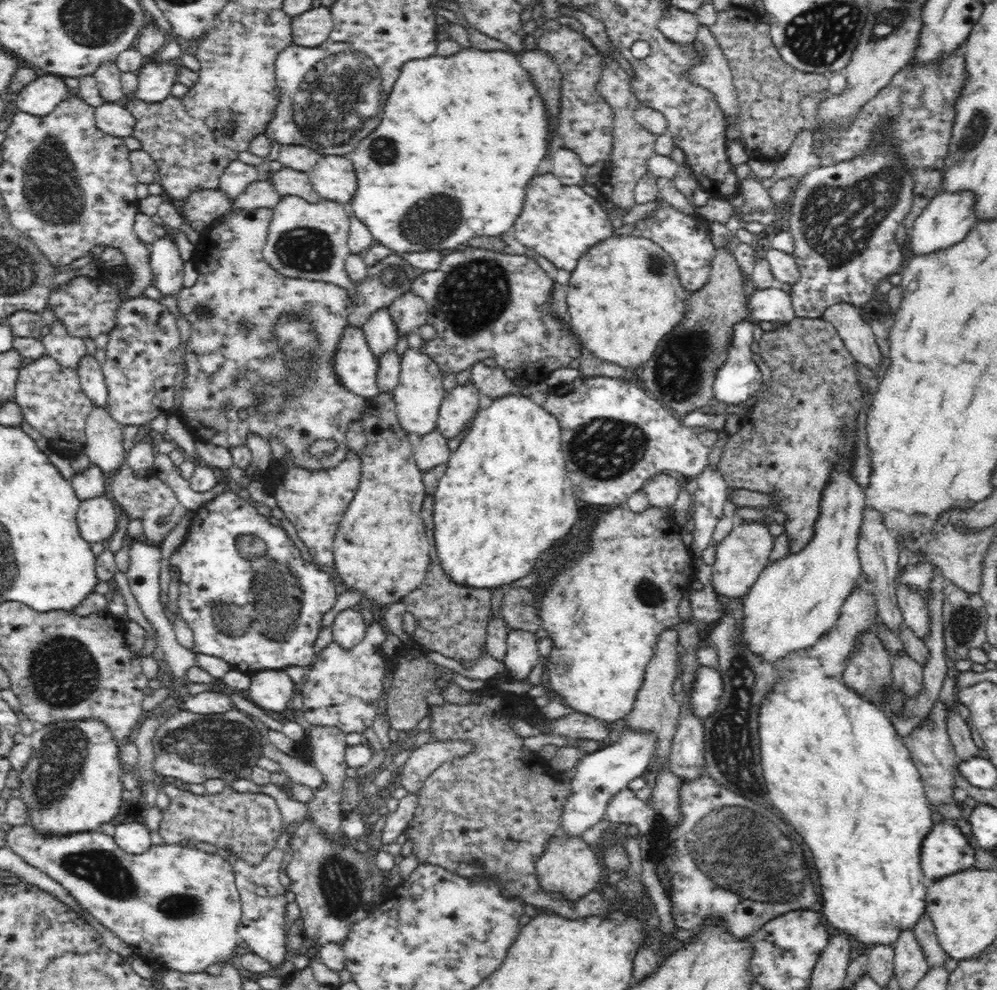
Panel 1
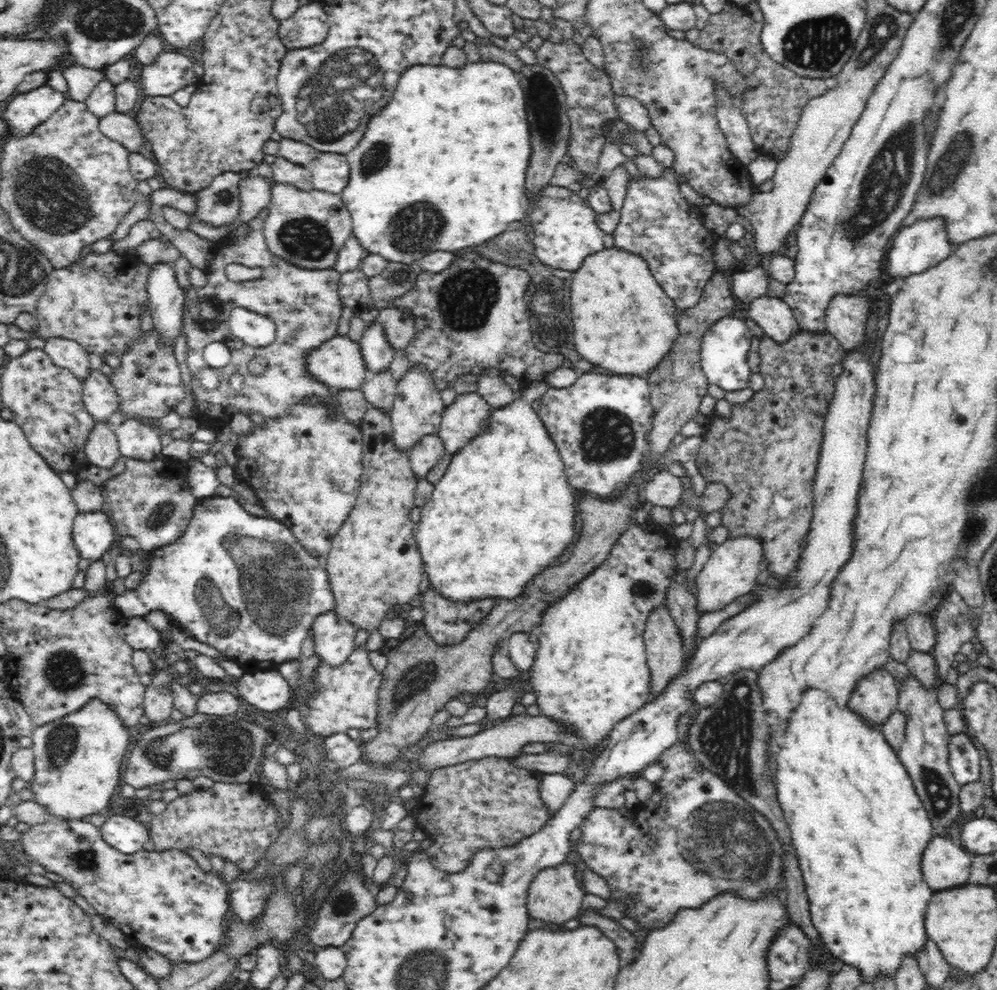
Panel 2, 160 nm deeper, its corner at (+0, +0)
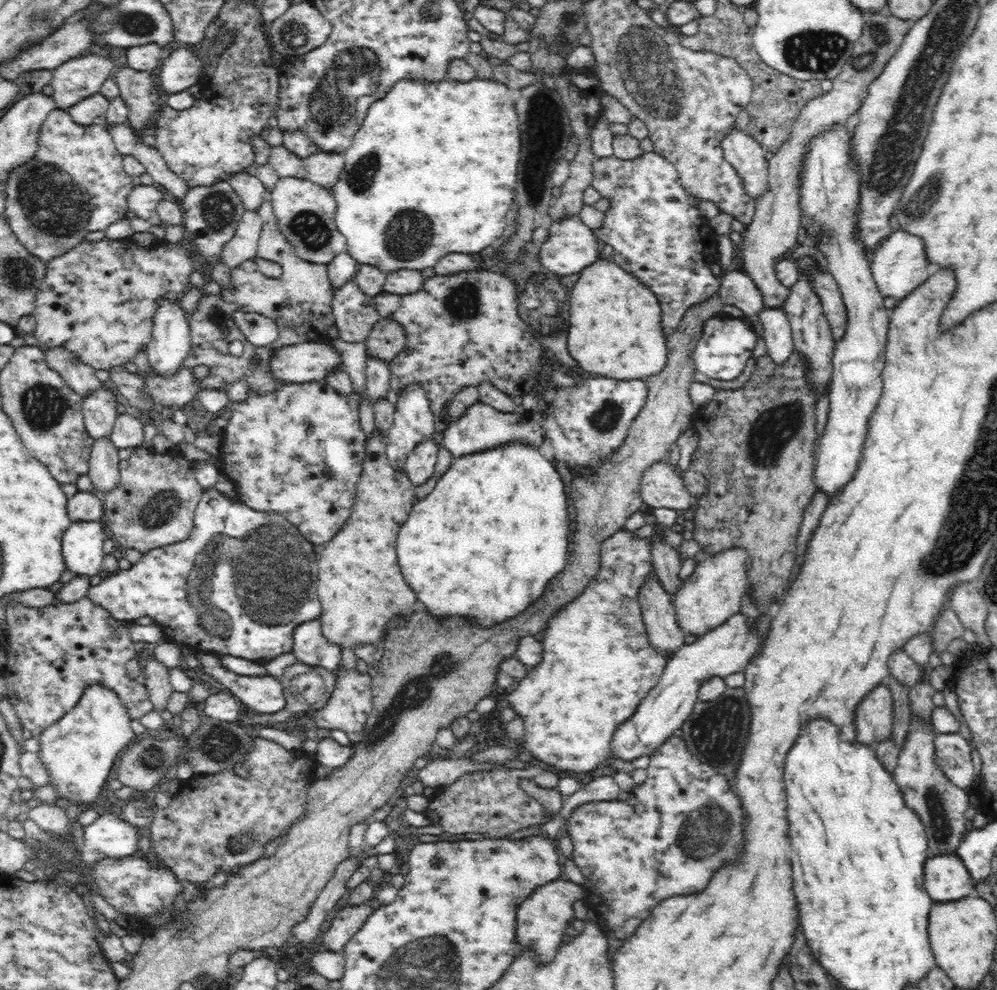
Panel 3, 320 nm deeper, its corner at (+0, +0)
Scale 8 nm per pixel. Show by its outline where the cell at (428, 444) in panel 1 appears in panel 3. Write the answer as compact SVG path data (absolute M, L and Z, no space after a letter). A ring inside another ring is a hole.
M426 440L420 442L406 458L402 471L408 475L414 486L424 484L426 480L433 476L435 464L437 463L437 454L441 444Z

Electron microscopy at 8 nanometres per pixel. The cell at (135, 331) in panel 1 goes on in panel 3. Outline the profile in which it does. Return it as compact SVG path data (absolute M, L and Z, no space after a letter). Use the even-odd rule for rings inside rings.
M184 366L172 375L169 378L160 377L150 369L150 374L144 380L145 389L148 396L154 400L154 406L187 410L191 400L200 390L198 380L194 378L192 369Z

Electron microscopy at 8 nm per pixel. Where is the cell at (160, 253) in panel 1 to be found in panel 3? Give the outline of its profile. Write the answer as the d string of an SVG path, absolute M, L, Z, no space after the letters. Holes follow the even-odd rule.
M156 300L156 315L147 344L150 369L164 378L183 367L190 350L190 331L186 313L178 300Z

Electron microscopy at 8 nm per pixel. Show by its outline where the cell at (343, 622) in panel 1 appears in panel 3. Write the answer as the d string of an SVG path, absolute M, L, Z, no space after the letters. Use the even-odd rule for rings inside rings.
M318 619L300 623L293 632L291 653L297 662L310 666L322 666L329 671L336 670L340 664L342 648L330 644L324 638L321 622Z

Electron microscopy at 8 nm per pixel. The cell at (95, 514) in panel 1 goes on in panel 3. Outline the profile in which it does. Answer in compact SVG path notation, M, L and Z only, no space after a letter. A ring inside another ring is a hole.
M77 521L64 532L61 549L64 564L75 576L94 576L102 569L104 540L110 535L102 521Z

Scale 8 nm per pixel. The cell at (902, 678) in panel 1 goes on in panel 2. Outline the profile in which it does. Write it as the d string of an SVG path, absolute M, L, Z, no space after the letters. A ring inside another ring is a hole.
M911 674L899 683L899 705L897 710L905 715L906 732L904 743L897 751L900 763L906 768L908 777L914 784L916 795L920 797L924 809L931 820L934 833L946 836L956 816L960 814L959 793L961 784L954 778L948 758L950 740L944 723L944 709L938 703L937 686L924 688Z

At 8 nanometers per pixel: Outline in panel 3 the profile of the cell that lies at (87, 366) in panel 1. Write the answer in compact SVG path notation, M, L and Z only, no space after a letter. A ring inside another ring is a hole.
M99 389L83 400L82 415L86 432L94 440L109 438L117 417L118 396Z

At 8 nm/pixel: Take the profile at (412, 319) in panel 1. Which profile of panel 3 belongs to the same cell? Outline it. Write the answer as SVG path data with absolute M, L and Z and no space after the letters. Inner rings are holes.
M380 318L365 340L366 356L391 361L405 346L404 327L390 319Z

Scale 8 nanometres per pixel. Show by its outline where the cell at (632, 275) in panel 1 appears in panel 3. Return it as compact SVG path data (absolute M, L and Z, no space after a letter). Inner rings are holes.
M613 258L599 260L579 273L580 280L572 290L568 350L574 360L590 374L613 380L644 380L657 375L667 363L667 336L662 328L662 311L656 295L636 277L620 268Z

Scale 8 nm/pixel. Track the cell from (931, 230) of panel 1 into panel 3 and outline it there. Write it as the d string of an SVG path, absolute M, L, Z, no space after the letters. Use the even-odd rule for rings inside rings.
M905 230L892 232L869 256L869 259L872 277L883 297L890 296L890 298L902 299L940 270L938 266L932 266L928 263L926 245L923 240Z

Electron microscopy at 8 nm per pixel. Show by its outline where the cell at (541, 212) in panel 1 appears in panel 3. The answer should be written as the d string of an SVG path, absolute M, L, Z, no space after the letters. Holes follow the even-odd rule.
M578 214L568 216L562 220L551 220L547 227L549 235L544 244L541 244L538 250L540 263L550 273L558 277L579 274L584 268L595 264L599 260L598 242L594 229L584 224Z

